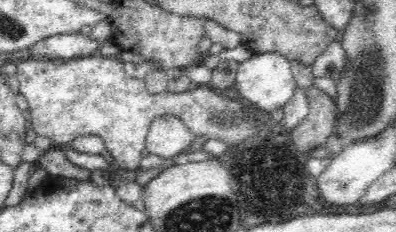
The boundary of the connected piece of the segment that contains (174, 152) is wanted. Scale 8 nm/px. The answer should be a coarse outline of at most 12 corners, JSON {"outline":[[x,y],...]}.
{"outline":[[178,115],[151,120],[144,142],[165,161],[195,137]]}

